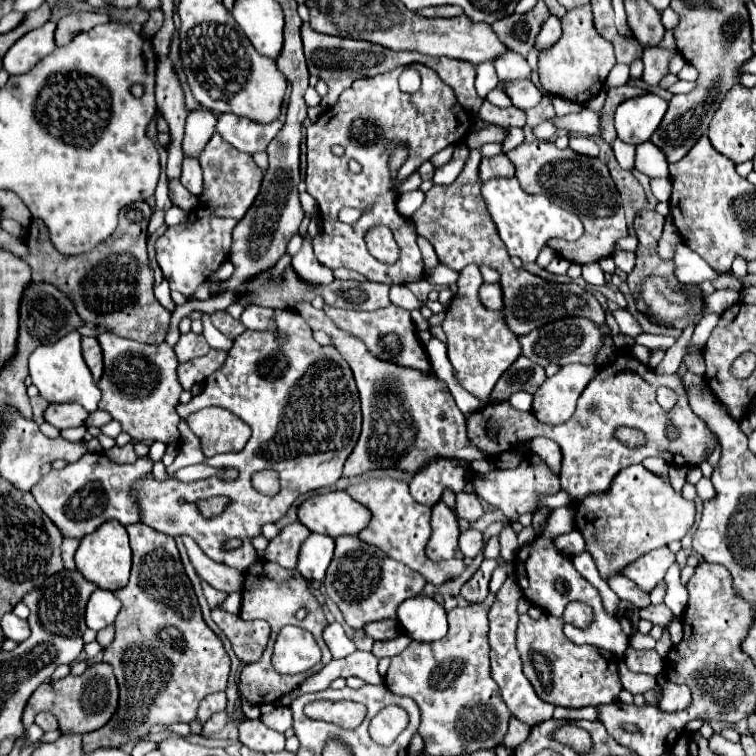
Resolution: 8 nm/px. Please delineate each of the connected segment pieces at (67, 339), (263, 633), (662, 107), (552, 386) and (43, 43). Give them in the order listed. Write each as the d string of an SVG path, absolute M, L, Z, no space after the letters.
M72 331L53 345L41 345L29 355L29 375L47 403L81 403L89 413L97 409L101 391L81 357L81 335Z
M217 607L211 617L227 639L233 639L239 661L253 663L261 657L269 639L269 625L265 621L243 621L239 615L231 615L221 607Z
M653 93L627 99L617 107L615 113L617 135L627 143L641 145L651 139L665 111L667 111L667 101Z
M563 365L533 395L535 417L547 425L565 423L575 413L575 403L595 373L599 373L595 365Z
M47 21L45 25L25 33L19 41L15 41L3 59L7 73L27 73L37 61L47 57L55 49L55 27L57 25L53 21Z

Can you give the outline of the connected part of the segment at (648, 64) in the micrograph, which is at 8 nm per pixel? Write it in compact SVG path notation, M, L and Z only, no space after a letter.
M651 47L651 49L645 49L643 51L643 65L645 65L645 71L643 71L643 81L647 85L657 85L669 71L667 71L667 65L669 65L669 59L675 55L675 51L667 51L667 49L659 49L659 47Z

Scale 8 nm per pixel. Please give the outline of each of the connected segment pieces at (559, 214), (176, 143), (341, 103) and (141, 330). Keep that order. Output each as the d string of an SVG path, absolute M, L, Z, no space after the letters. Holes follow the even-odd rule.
M491 179L487 183L483 183L481 189L487 209L497 225L497 233L501 237L501 241L505 243L509 255L519 257L523 263L533 263L541 251L541 247L553 239L567 239L567 241L575 241L583 235L583 223L579 221L579 217L567 209L561 209L559 205L555 205L553 201L549 201L543 195L529 195L525 193L517 179Z
M161 57L157 65L157 107L163 113L165 121L171 129L171 147L169 147L169 161L167 161L167 177L179 177L181 173L181 139L183 139L183 127L189 109L185 107L185 93L179 83L179 77L175 73L173 61L169 57Z
M413 63L409 65L421 73L421 89L413 95L399 91L399 75L405 67L393 69L389 73L381 73L379 77L365 77L355 81L351 89L345 89L339 95L339 101L325 109L319 119L307 127L307 193L317 199L321 229L313 237L313 251L319 263L337 269L349 267L361 273L367 281L377 283L417 283L423 279L423 259L417 247L415 229L407 223L407 219L397 211L397 193L393 191L393 181L389 173L389 153L383 153L383 145L409 145L409 157L397 171L397 179L409 177L419 169L423 161L427 161L437 151L445 149L447 145L461 143L469 131L473 129L473 115L463 111L459 105L453 89L443 85L439 75L423 65ZM333 145L341 145L345 153L341 157L331 153ZM355 159L361 163L361 173L353 173L349 169L349 161ZM343 207L361 209L361 217L347 225L341 223L337 213ZM383 223L387 225L395 241L401 247L401 259L395 265L383 265L373 259L365 247L365 233L369 227Z
M137 201L125 205L119 213L119 225L115 229L117 235L107 237L107 241L79 257L63 257L51 245L43 221L33 219L25 235L29 253L21 259L31 267L33 281L47 281L57 289L63 289L63 293L73 299L75 309L83 321L109 327L111 333L125 339L159 345L167 337L171 311L165 309L153 295L153 271L149 267L145 245L149 217L149 203Z

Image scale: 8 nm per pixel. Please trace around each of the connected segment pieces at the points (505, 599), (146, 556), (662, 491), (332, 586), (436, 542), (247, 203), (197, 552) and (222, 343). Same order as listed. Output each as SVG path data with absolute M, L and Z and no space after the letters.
M509 577L505 581L505 585L501 587L501 591L497 593L497 601L495 607L491 607L489 611L489 643L491 643L491 673L495 683L501 689L501 697L505 701L505 705L509 707L511 715L517 717L519 721L523 721L529 727L535 727L547 719L551 719L555 707L547 705L545 701L541 701L537 697L537 693L533 691L531 683L527 681L527 677L523 675L523 665L519 661L519 653L515 649L515 625L517 625L517 601L521 599L521 589L515 581L515 577Z
M143 523L127 525L127 533L133 549L131 579L125 587L115 591L115 597L123 603L123 607L115 619L115 639L107 649L103 649L103 661L113 667L119 681L119 709L105 727L83 735L83 753L91 753L101 747L119 747L131 739L143 737L157 723L189 723L195 719L197 707L207 695L227 689L229 655L223 649L221 639L201 617L197 595L179 559L175 539Z
M643 465L627 467L613 479L607 493L587 497L575 509L575 527L583 533L587 551L593 555L603 579L645 553L683 539L695 521L695 503L685 501L681 493L675 493L669 483L655 477Z
M343 535L337 537L335 541L337 541L335 557L327 569L323 585L327 595L341 609L343 619L347 621L349 627L363 629L367 623L395 617L397 607L405 599L417 597L423 591L425 579L421 573L415 573L413 569L391 557L383 557L379 549L359 541L359 537Z
M439 501L433 507L431 527L433 527L433 535L427 543L427 557L431 557L433 561L451 559L451 557L463 559L463 553L459 551L459 545L457 545L457 539L459 539L457 517L443 501Z
M215 133L201 153L199 163L205 175L205 191L199 197L199 205L207 207L217 217L231 217L235 221L241 221L247 209L253 205L263 181L263 171L255 165L253 157L231 149L231 145L227 145L227 141L223 141L219 133Z
M183 537L183 543L187 547L189 559L195 567L195 571L199 573L199 577L203 581L207 581L213 589L223 591L223 593L233 593L233 591L241 591L243 587L243 575L237 569L231 569L225 563L215 563L211 561L201 549L199 545L195 545L195 541L191 541L191 537Z
M203 315L203 337L207 339L207 343L215 349L223 349L223 351L229 351L229 347L233 345L231 339L227 339L221 331L217 331L211 321L209 321L209 315Z

